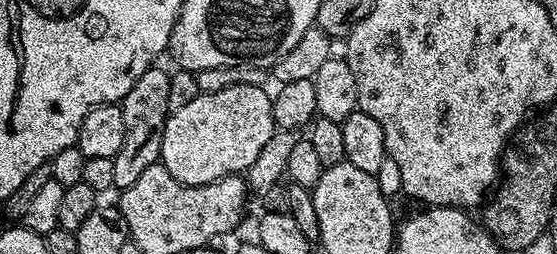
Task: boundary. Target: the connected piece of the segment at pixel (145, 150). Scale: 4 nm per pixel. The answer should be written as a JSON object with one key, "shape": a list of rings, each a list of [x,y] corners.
{"shape":[[[156,65],[145,69],[141,77],[137,77],[133,89],[121,101],[123,112],[125,113],[125,142],[113,159],[113,181],[115,187],[122,189],[133,185],[149,165],[160,162],[161,141],[163,140],[163,130],[167,124],[169,114],[169,85],[171,76],[167,71],[163,72],[162,66]]]}

